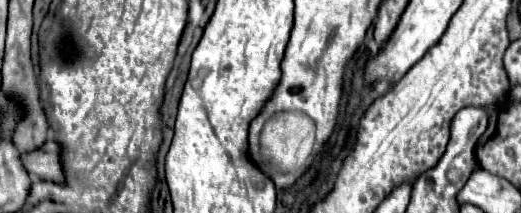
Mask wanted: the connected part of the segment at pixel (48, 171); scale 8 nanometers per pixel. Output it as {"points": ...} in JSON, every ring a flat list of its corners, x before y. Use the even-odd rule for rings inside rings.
{"points":[[51,138,45,140,45,144,39,150,27,152,21,158,23,168,29,172,29,176,37,176,51,182,63,182,63,170,59,162,59,146]]}

